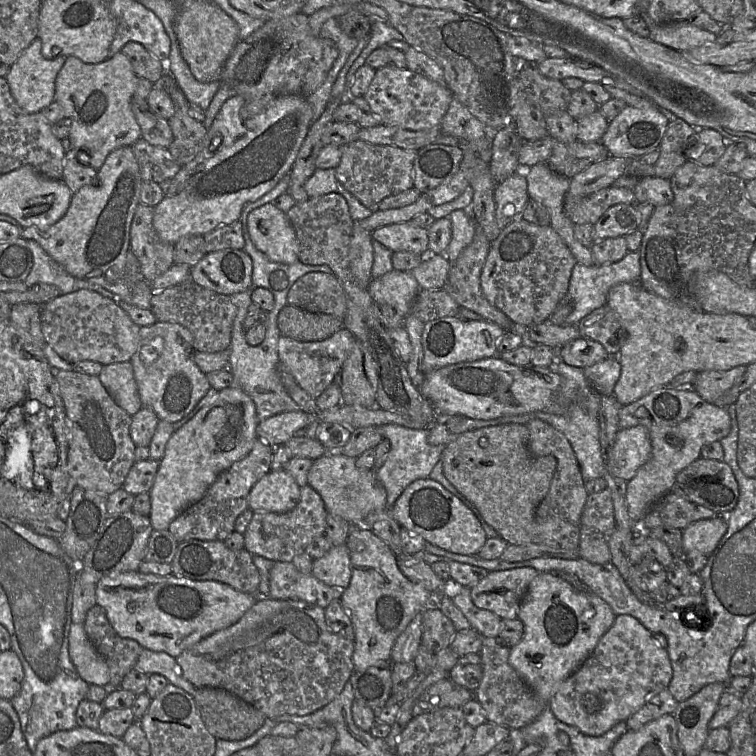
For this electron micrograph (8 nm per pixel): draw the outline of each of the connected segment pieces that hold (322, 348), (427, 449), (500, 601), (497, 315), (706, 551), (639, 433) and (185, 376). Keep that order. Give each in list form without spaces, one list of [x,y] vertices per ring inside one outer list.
[[[346,327],[322,341],[301,342],[281,335],[278,341],[279,360],[298,385],[316,399],[338,378],[342,365],[356,341],[355,336]]]
[[[386,424],[378,426],[377,430],[383,439],[388,439],[391,444],[385,463],[376,470],[376,476],[386,490],[387,509],[390,509],[410,483],[429,477],[446,445],[431,445],[428,442],[428,429],[410,429],[397,424]]]
[[[530,567],[490,571],[470,588],[475,606],[501,619],[518,618],[519,605],[538,571]]]
[[[475,224],[475,235],[473,241],[460,253],[456,260],[449,263],[450,267],[444,289],[460,307],[464,307],[479,314],[483,319],[498,324],[506,331],[513,330],[513,322],[505,313],[494,307],[485,298],[481,289],[480,275],[491,244],[492,243],[487,239],[482,228]]]
[[[726,516],[701,519],[683,530],[684,555],[697,550],[707,557],[715,550],[727,531]]]
[[[637,425],[619,429],[612,446],[606,451],[607,470],[615,477],[630,481],[650,459],[652,445],[649,431]]]
[[[157,321],[140,327],[135,353],[130,362],[143,406],[154,410],[160,420],[171,423],[186,416],[211,387],[207,374],[194,361],[191,332],[181,324]]]

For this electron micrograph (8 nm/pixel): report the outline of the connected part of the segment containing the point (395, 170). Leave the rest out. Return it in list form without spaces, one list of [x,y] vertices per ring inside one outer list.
[[[358,139],[340,149],[341,160],[335,169],[338,181],[373,212],[384,198],[413,187],[413,163],[418,150],[372,144]]]

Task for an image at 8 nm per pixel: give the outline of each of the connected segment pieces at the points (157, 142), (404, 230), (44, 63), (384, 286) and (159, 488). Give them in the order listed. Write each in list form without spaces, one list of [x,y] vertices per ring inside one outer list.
[[[132,99],[132,111],[141,128],[141,138],[154,146],[168,148],[173,141],[169,121],[156,115],[149,107],[147,100]]]
[[[410,221],[377,228],[372,232],[372,238],[393,253],[404,251],[425,256],[430,254],[427,229]]]
[[[39,37],[21,53],[16,62],[10,66],[6,80],[17,104],[27,113],[41,112],[55,101],[56,78],[67,57],[59,55],[46,59],[42,55],[42,42]]]
[[[394,269],[379,278],[372,279],[368,286],[375,303],[389,305],[403,317],[411,312],[420,289],[411,272]]]
[[[230,386],[218,392],[211,403],[201,408],[189,421],[173,432],[160,461],[154,484],[149,491],[150,522],[154,530],[167,530],[170,523],[185,509],[203,498],[218,475],[233,463],[244,458],[257,438],[256,406],[252,398],[241,388]]]

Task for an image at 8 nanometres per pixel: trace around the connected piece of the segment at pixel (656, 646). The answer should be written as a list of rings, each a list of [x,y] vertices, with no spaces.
[[[618,615],[591,655],[559,685],[548,708],[583,734],[601,736],[668,688],[672,674],[666,638],[653,634],[630,615]]]

